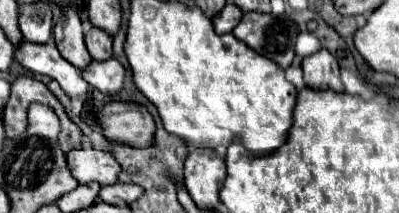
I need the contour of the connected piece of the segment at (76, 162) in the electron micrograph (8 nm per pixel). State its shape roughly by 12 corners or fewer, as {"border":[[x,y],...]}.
{"border":[[86,147],[66,157],[80,185],[118,183],[120,163]]}

